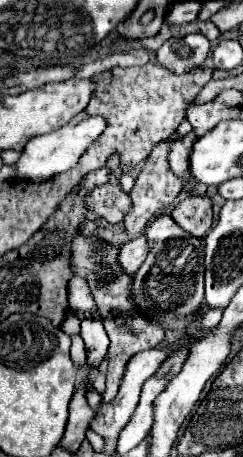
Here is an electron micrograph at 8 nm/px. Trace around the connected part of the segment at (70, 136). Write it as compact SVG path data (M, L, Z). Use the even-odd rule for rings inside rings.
M80 112L64 128L60 128L52 134L32 138L24 146L20 160L16 162L16 176L26 182L46 182L46 180L52 180L52 178L64 174L66 170L70 170L78 164L80 156L100 136L100 132L104 132L104 120L100 120L98 116L84 116L84 112Z

